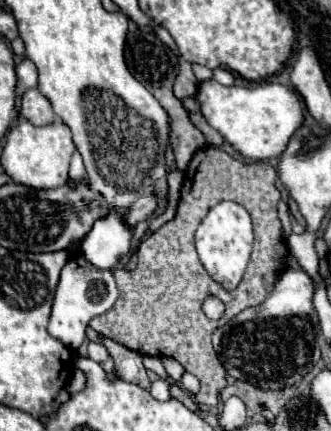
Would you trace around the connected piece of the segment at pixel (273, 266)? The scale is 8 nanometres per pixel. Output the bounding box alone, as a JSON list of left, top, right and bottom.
[90,148,288,406]

